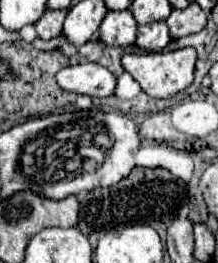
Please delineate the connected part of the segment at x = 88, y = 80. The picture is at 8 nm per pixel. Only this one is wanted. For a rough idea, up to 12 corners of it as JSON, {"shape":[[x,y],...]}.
{"shape":[[101,64],[57,72],[63,90],[107,98],[117,78]]}

